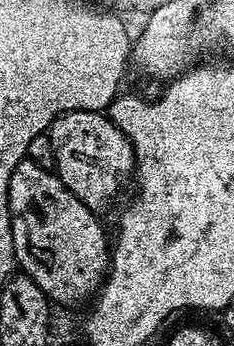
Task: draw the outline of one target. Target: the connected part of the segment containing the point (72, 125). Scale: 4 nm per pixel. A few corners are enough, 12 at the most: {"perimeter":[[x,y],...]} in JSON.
{"perimeter":[[106,113],[51,123],[55,170],[85,205],[137,174],[135,147]]}

